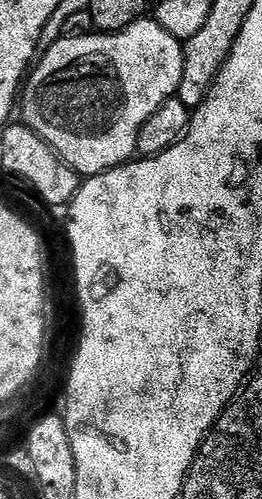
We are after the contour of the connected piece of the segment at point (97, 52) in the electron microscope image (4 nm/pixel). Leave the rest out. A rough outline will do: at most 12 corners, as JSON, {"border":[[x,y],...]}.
{"border":[[152,17],[62,37],[18,107],[81,177],[136,155],[182,81]]}

